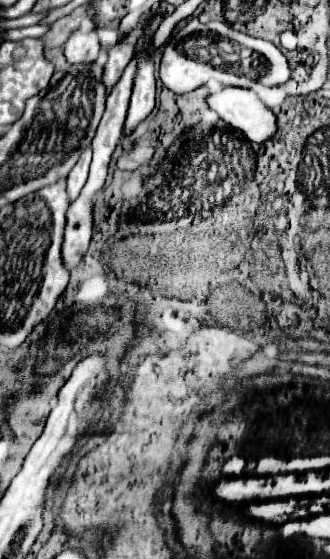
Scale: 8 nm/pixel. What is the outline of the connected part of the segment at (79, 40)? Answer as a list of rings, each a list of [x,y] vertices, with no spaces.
[[[72,31],[64,43],[64,55],[68,63],[90,63],[98,59],[98,31]]]

